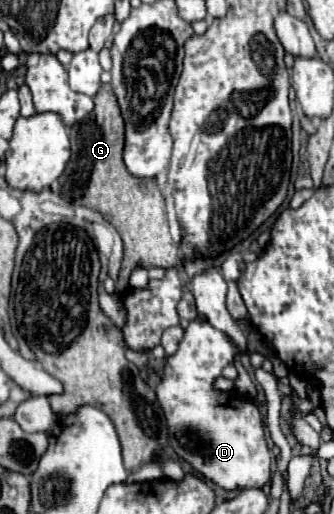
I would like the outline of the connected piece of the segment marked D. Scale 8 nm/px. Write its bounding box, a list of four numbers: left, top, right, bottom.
[157,316,271,490]

